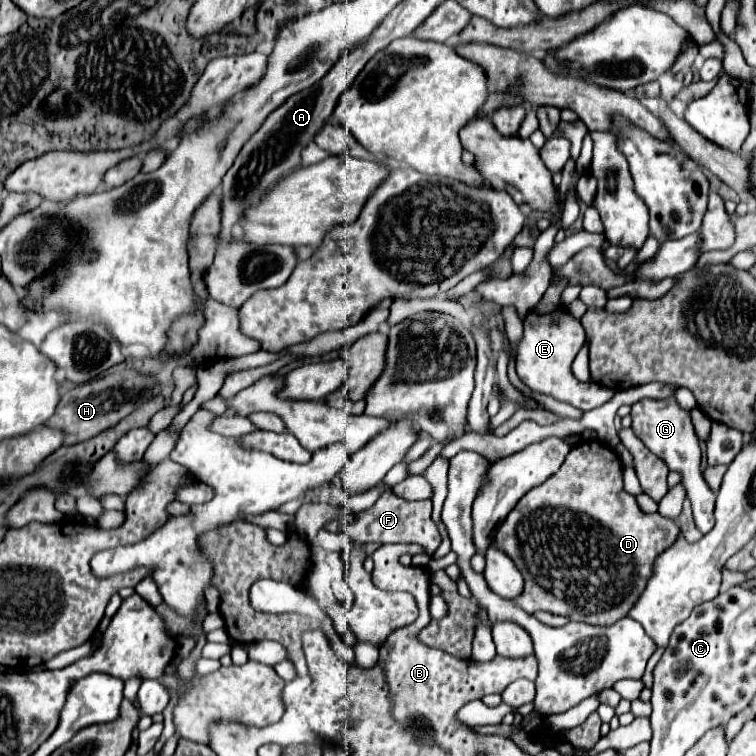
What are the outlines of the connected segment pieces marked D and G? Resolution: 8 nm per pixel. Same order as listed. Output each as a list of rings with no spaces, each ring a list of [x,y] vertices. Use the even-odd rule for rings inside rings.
[[[586,439],[570,451],[564,465],[552,477],[540,487],[530,489],[530,493],[516,503],[498,525],[492,547],[504,551],[522,573],[524,593],[516,603],[522,605],[526,613],[548,611],[564,615],[570,621],[612,625],[632,609],[652,573],[654,559],[676,541],[678,531],[672,519],[660,513],[642,513],[636,505],[636,497],[622,487],[622,461],[618,453],[604,441]]]
[[[640,399],[632,405],[632,429],[636,437],[654,453],[658,455],[670,471],[680,471],[682,483],[686,487],[686,495],[692,501],[694,521],[702,533],[708,533],[714,527],[714,499],[716,495],[708,489],[702,473],[700,473],[700,443],[694,433],[690,413],[682,409],[676,399]]]

